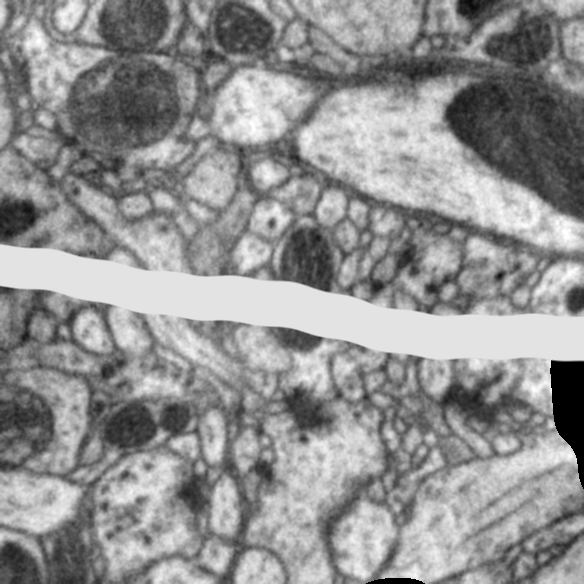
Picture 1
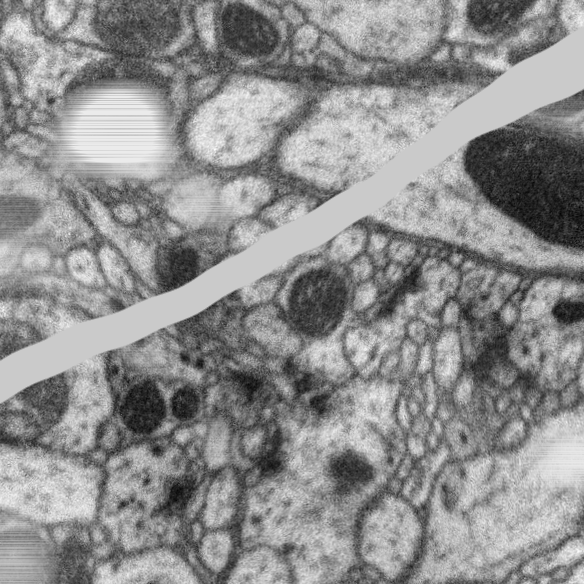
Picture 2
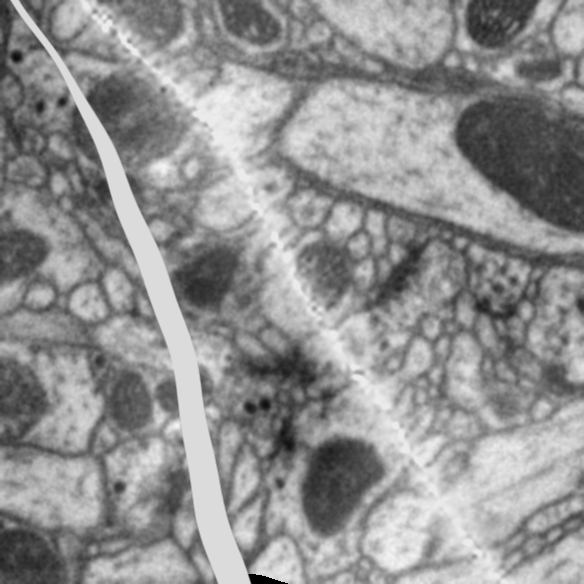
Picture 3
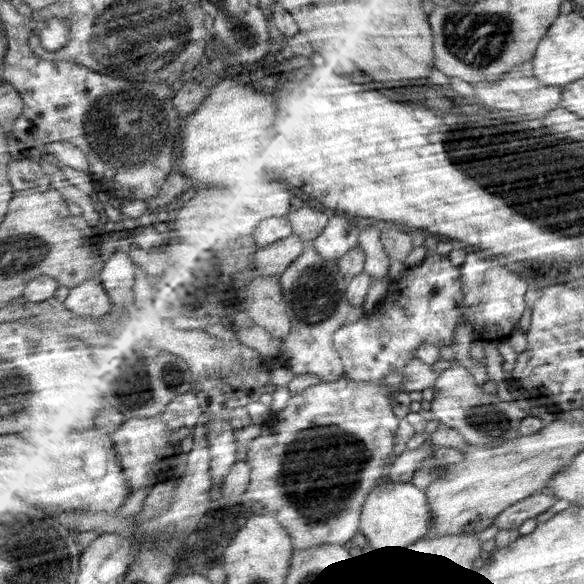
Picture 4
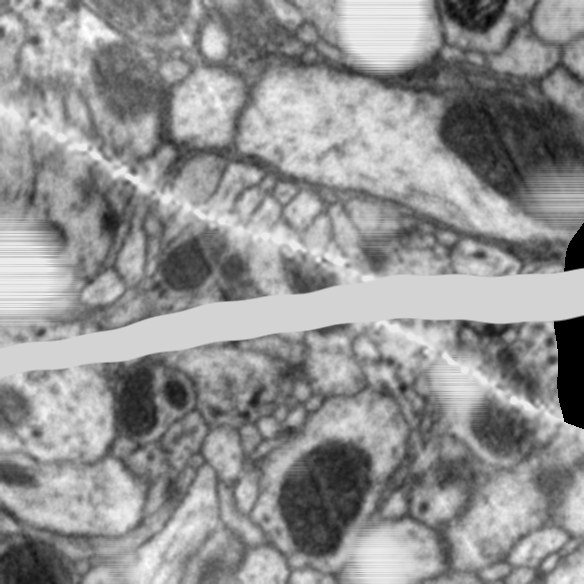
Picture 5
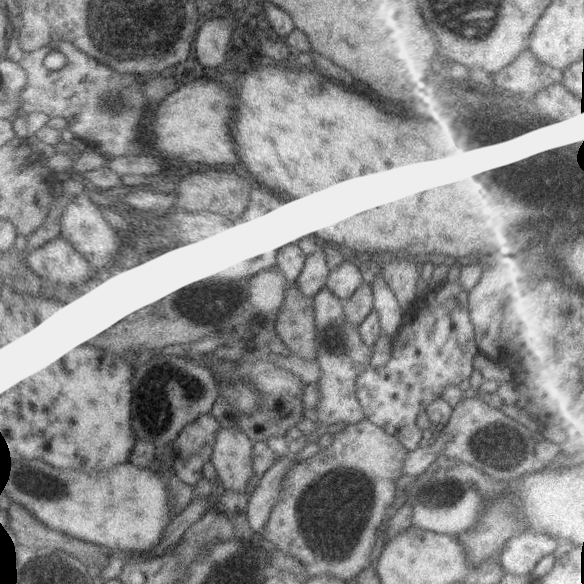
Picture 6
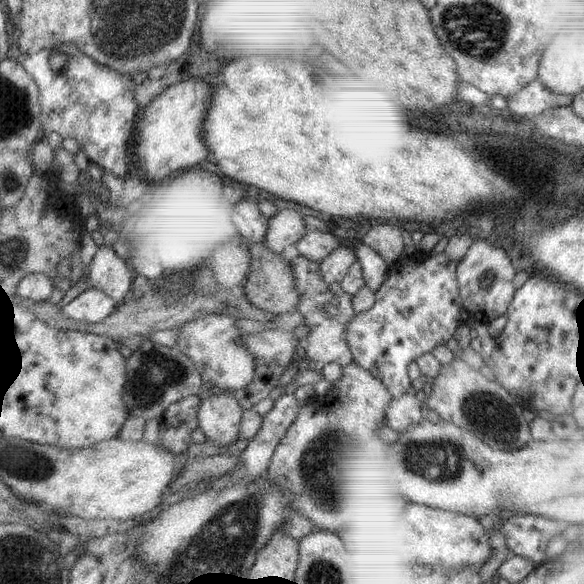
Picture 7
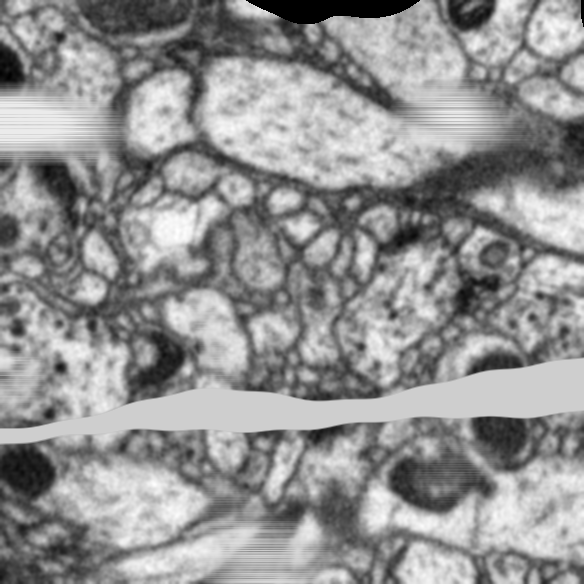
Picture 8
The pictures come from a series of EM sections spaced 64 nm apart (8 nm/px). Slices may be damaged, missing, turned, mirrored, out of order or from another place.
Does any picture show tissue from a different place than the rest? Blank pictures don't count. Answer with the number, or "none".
none

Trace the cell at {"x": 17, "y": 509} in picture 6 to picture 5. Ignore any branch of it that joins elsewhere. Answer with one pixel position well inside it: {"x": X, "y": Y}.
{"x": 89, "y": 548}

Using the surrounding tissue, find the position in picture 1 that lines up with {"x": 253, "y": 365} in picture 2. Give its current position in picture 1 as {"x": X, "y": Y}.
{"x": 243, "y": 378}

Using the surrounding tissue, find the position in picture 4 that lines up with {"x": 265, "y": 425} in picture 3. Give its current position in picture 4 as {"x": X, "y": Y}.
{"x": 244, "y": 414}

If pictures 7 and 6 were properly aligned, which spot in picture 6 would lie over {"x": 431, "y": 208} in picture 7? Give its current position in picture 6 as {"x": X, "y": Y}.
{"x": 444, "y": 233}

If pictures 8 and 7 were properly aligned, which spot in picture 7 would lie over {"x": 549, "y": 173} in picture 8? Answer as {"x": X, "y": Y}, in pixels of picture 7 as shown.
{"x": 554, "y": 193}

